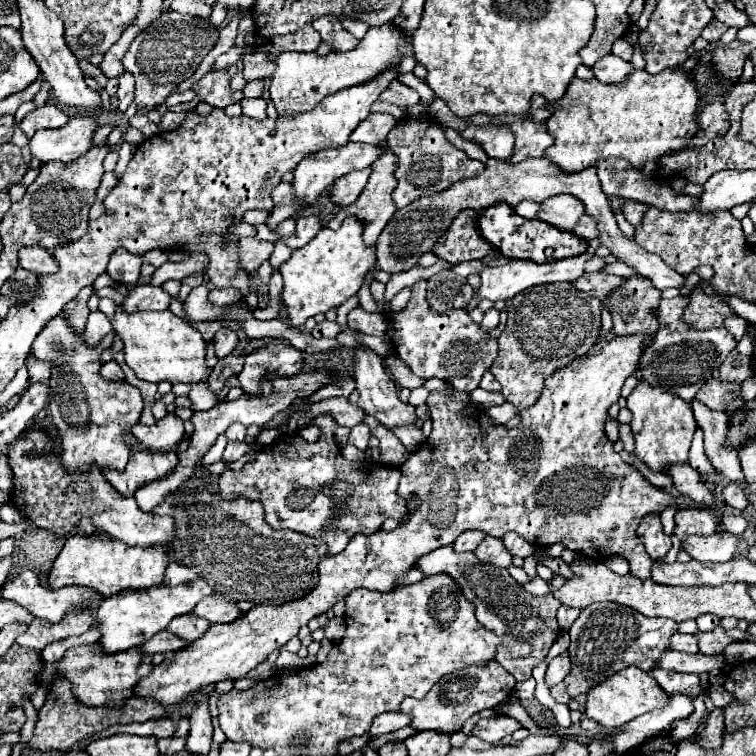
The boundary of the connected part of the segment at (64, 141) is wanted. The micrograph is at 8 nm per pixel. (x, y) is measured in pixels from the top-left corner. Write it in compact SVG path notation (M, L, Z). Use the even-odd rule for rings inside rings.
M76 116L58 130L38 130L28 144L40 162L72 162L92 148L96 128L98 122L92 116Z

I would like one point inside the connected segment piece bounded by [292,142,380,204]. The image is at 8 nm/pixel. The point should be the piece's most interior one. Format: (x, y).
(319, 170)

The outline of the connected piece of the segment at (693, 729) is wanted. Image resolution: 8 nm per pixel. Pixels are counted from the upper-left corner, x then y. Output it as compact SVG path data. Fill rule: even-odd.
M702 692L694 702L696 702L694 714L692 714L688 720L680 720L680 722L676 720L676 722L674 722L672 732L670 732L670 740L672 740L672 742L678 742L678 740L682 740L682 738L686 738L686 736L694 736L694 734L698 732L698 726L700 726L700 722L702 722L704 712L706 712L704 692Z

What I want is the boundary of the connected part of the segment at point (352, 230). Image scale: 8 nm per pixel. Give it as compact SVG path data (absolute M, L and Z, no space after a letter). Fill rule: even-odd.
M348 216L338 230L322 228L314 240L294 250L292 258L280 266L284 278L282 304L288 312L288 324L300 328L308 318L338 308L360 290L366 274L376 268L376 244L366 244L362 234L364 222Z

